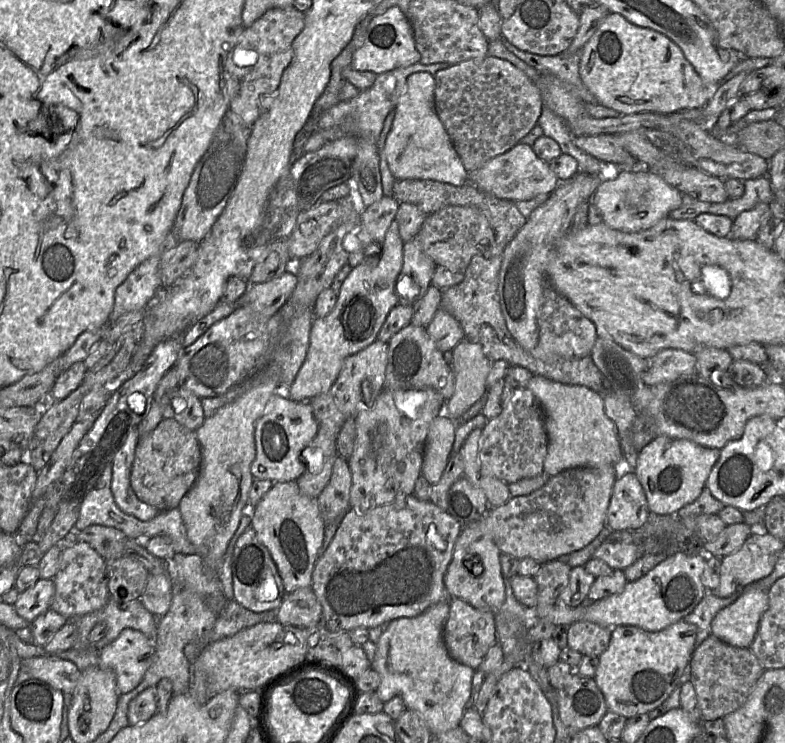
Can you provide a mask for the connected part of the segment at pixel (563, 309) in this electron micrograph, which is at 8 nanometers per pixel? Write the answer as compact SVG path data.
M581 171L571 179L560 182L549 194L547 200L531 212L526 223L506 246L503 253L498 278L498 294L507 328L524 350L544 362L590 356L598 338L595 324L551 285L547 267L559 242L572 229L573 218L578 206L584 200L592 200L592 196L601 183L600 176Z

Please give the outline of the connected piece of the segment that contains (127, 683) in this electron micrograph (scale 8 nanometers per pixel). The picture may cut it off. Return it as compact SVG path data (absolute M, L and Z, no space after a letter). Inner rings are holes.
M126 628L112 643L98 651L98 666L115 673L118 692L125 694L140 684L152 664L154 651L154 640L138 630Z

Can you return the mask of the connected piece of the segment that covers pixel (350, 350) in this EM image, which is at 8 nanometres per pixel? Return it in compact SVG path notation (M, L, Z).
M394 219L385 234L378 263L376 265L370 265L362 262L352 268L340 288L334 309L325 317L314 318L306 359L287 393L290 399L309 402L313 397L326 393L337 379L345 359L365 349L377 340L378 333L389 312L399 302L396 284L400 279L403 265L403 245L404 242L399 234L398 222Z

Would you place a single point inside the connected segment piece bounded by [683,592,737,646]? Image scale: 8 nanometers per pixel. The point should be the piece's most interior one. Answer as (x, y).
(702, 615)

